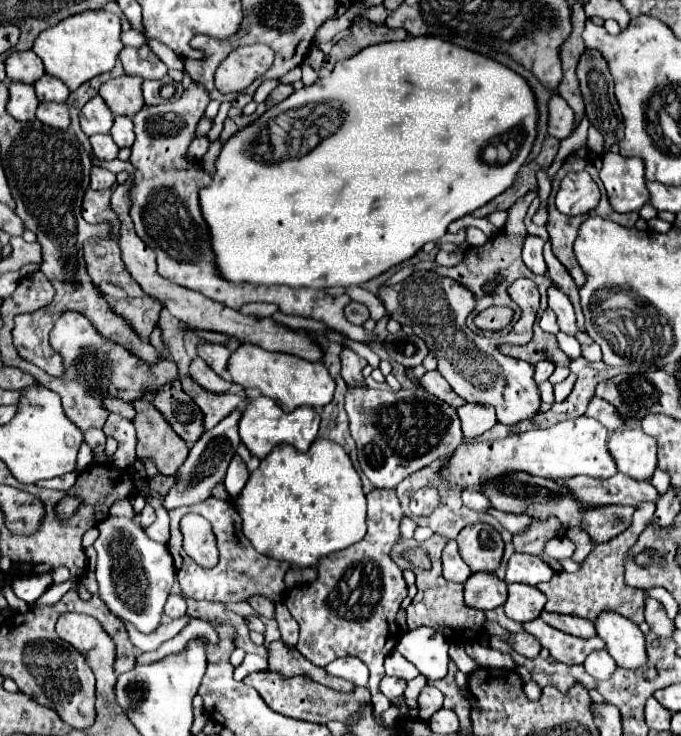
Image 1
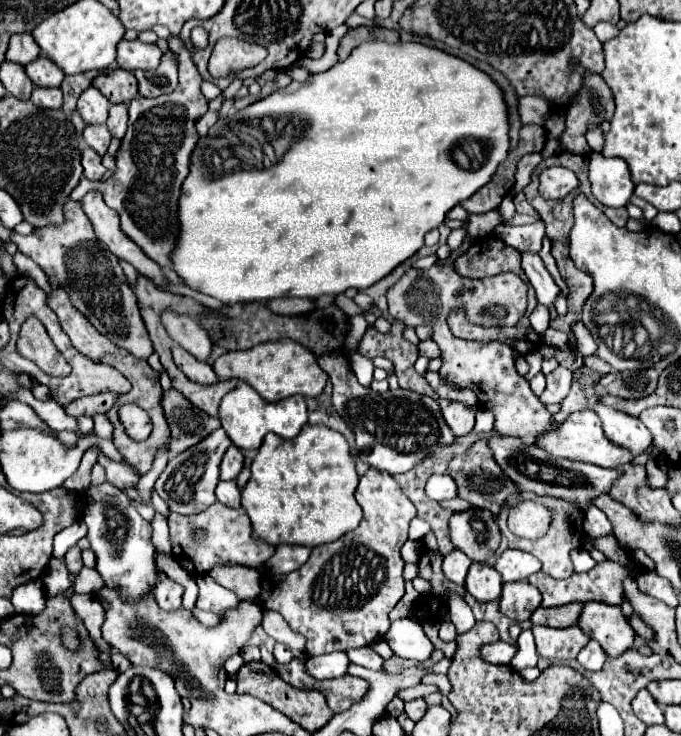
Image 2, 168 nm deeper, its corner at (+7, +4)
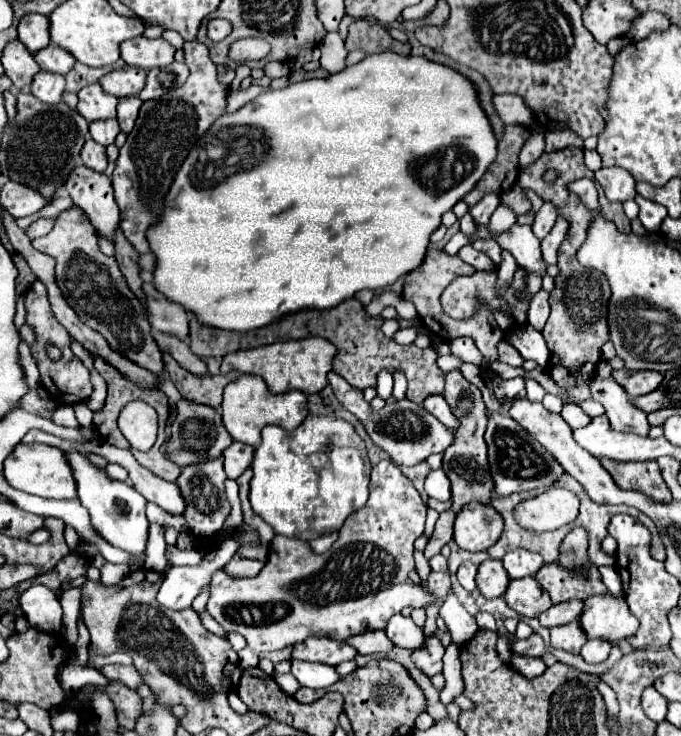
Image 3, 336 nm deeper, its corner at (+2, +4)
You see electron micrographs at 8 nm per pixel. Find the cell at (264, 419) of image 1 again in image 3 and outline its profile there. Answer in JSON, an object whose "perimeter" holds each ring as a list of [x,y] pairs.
{"perimeter":[[[241,375],[237,381],[229,383],[223,393],[221,415],[223,425],[235,441],[257,447],[261,443],[261,429],[265,425],[279,425],[287,431],[293,431],[307,417],[307,395],[303,391],[287,391],[287,393],[271,393],[267,383],[257,375]]]}

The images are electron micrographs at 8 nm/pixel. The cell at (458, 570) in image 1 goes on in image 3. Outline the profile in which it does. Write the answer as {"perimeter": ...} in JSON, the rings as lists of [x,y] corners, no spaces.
{"perimeter":[[[465,561],[459,571],[457,571],[457,579],[459,583],[467,589],[467,591],[473,591],[477,585],[475,585],[475,575],[477,575],[477,567],[471,563],[471,561]]]}

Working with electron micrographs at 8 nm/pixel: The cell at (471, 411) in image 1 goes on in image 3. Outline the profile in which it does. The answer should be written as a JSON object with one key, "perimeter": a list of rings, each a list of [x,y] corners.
{"perimeter":[[[429,395],[425,401],[423,401],[423,407],[425,411],[429,411],[433,417],[437,417],[445,427],[449,427],[451,431],[455,431],[459,427],[459,421],[457,417],[451,413],[447,401],[443,399],[443,395]]]}

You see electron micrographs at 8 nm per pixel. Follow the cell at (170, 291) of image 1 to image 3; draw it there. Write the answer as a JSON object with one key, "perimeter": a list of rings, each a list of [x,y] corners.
{"perimeter":[[[85,165],[73,167],[63,187],[71,195],[75,207],[83,209],[93,227],[113,241],[113,233],[119,225],[119,207],[113,199],[111,179],[105,173],[97,173]]]}

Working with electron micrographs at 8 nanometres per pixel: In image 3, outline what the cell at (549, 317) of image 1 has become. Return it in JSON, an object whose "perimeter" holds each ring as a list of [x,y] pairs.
{"perimeter":[[[539,289],[533,299],[531,299],[531,305],[529,305],[529,311],[527,311],[527,323],[533,325],[537,331],[543,329],[547,317],[549,317],[549,301],[547,301],[549,293],[545,289]]]}

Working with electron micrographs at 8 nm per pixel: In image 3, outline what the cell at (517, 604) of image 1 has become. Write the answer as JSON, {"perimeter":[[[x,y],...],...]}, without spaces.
{"perimeter":[[[535,577],[513,579],[507,587],[505,601],[511,609],[521,613],[523,617],[539,617],[543,611],[547,611],[553,605],[549,593],[545,593],[539,587]]]}

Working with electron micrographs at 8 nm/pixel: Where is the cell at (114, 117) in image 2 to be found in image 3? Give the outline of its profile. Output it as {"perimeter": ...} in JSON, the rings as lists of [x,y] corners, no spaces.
{"perimeter":[[[123,97],[123,99],[119,99],[119,105],[117,105],[117,119],[119,119],[121,131],[129,133],[129,131],[133,129],[141,103],[143,103],[143,101],[141,101],[139,97]]]}

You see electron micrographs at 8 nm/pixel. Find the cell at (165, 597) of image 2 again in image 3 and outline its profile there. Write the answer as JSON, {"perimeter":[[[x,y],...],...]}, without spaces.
{"perimeter":[[[238,537],[225,539],[209,555],[205,555],[199,565],[171,567],[159,587],[157,601],[167,609],[189,609],[201,589],[211,583],[215,569],[225,567],[239,547]]]}

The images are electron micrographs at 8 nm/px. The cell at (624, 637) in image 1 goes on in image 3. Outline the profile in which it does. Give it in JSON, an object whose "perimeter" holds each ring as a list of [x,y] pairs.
{"perimeter":[[[605,593],[585,599],[581,627],[589,639],[617,641],[635,635],[639,623],[637,617],[629,611],[629,605],[623,597]]]}

